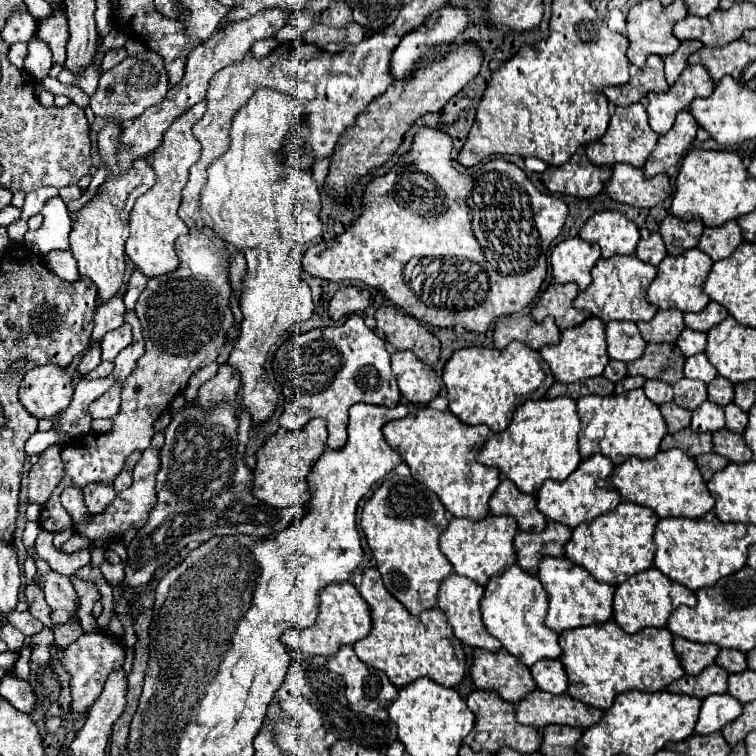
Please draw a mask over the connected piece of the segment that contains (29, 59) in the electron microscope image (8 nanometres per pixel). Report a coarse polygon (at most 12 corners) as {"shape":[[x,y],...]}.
{"shape":[[33,37],[28,42],[24,69],[36,81],[53,66],[46,43]]}

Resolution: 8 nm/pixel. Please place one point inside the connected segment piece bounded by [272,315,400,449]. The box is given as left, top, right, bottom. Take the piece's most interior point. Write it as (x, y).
(324, 372)

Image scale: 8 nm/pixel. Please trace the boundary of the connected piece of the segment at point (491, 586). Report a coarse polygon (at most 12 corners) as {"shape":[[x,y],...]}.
{"shape":[[518,565],[480,603],[490,635],[526,667],[558,659],[548,593]]}

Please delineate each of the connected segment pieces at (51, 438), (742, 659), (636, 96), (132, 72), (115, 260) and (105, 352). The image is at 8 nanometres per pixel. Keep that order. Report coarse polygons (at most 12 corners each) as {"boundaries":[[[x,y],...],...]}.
{"boundaries":[[[36,431],[26,441],[28,455],[42,455],[48,447],[64,447],[72,435]],[[722,649],[716,663],[728,673],[746,669],[746,653]],[[650,55],[626,85],[606,87],[614,105],[638,103],[646,93],[666,93],[662,57]],[[154,51],[100,75],[96,117],[128,121],[162,103],[168,75]],[[120,129],[98,133],[108,177],[76,213],[70,251],[98,303],[124,285],[130,211],[154,185],[146,159],[122,173]],[[128,323],[108,331],[102,339],[102,359],[114,357],[132,343]]]}

